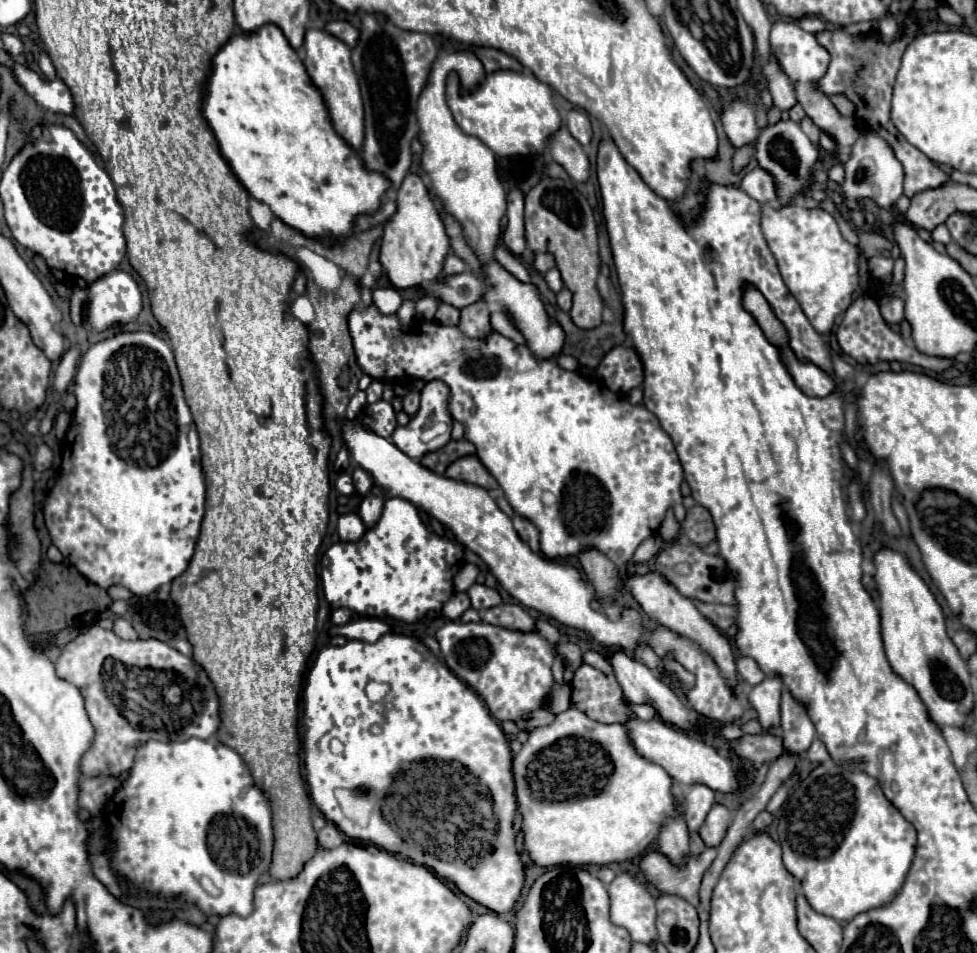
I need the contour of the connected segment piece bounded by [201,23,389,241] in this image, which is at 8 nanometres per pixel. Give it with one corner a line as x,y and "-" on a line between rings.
267,23
263,27
259,27
257,31
251,33
235,33
229,37
229,41
215,53
215,57
211,59
211,75
207,79
207,95
203,97
203,105
201,105
201,113
207,121
207,125
211,127
217,143
221,145
221,155
227,161
227,165
231,167
231,171
235,173
235,177
245,185
245,189
249,191
249,195
253,195
257,201
265,203
271,207
271,211
275,213
275,217
279,217
283,223
291,225
293,229
301,231
307,237
329,237
327,241
331,241
331,237
345,237
349,235
349,231
353,229
353,219
359,213
373,213
381,207
381,199
385,195
385,191
389,189
389,183
385,183
385,179
381,179
381,175
369,175
369,171
365,171
365,165
361,163
361,157
357,155
357,151
353,151
333,129
329,115
327,115
327,107
323,103
323,97
319,93
319,89
311,83
305,65
301,61
301,57
297,55
297,51
289,45
289,41
285,39
283,31
273,25

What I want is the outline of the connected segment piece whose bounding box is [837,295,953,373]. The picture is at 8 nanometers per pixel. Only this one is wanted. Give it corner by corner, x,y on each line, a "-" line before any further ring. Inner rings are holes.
861,295
859,299
855,299
849,305
849,309
847,309
847,313
845,313
845,317
843,317
841,325
839,325
837,341
839,341
839,347
859,363
871,363
873,365
877,361
905,361
905,363
911,363
911,365
931,369
935,373
941,373
941,371
945,371
947,367
953,365
953,359
929,357
929,355
919,353
915,347
905,345
901,335
895,333
893,329
889,329
889,325
885,323
885,319
879,313
877,301
873,297
869,297
869,295

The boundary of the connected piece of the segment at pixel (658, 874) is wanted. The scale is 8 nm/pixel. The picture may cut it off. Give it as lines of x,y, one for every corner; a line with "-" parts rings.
707,847
699,857
689,857
683,865
671,863
661,851
649,851
641,857
639,869
647,883
659,889
663,895
679,895
691,905
699,903
699,885
703,873
711,867
717,855
715,847

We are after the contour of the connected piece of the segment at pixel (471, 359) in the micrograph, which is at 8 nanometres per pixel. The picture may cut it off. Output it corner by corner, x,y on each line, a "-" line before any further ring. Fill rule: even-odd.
375,305
353,311
349,315
349,329
357,363
373,379
395,381
405,375
407,379
445,379
449,383
449,411
453,419
467,427
465,437
477,445
477,457
497,479
513,511
539,529
543,557
567,559
595,547
617,567
625,567
635,549
659,531
665,513
683,507
679,491
683,467
673,441
643,405
631,405
627,397
623,401
623,395
609,391
599,379
595,383
575,371
563,371
555,361
535,359
525,345
517,345
497,331
485,343
473,343
457,327
445,327
433,321
415,321
411,327
413,331
405,331
397,315
383,315
-
545,493
553,495
551,505
545,505

